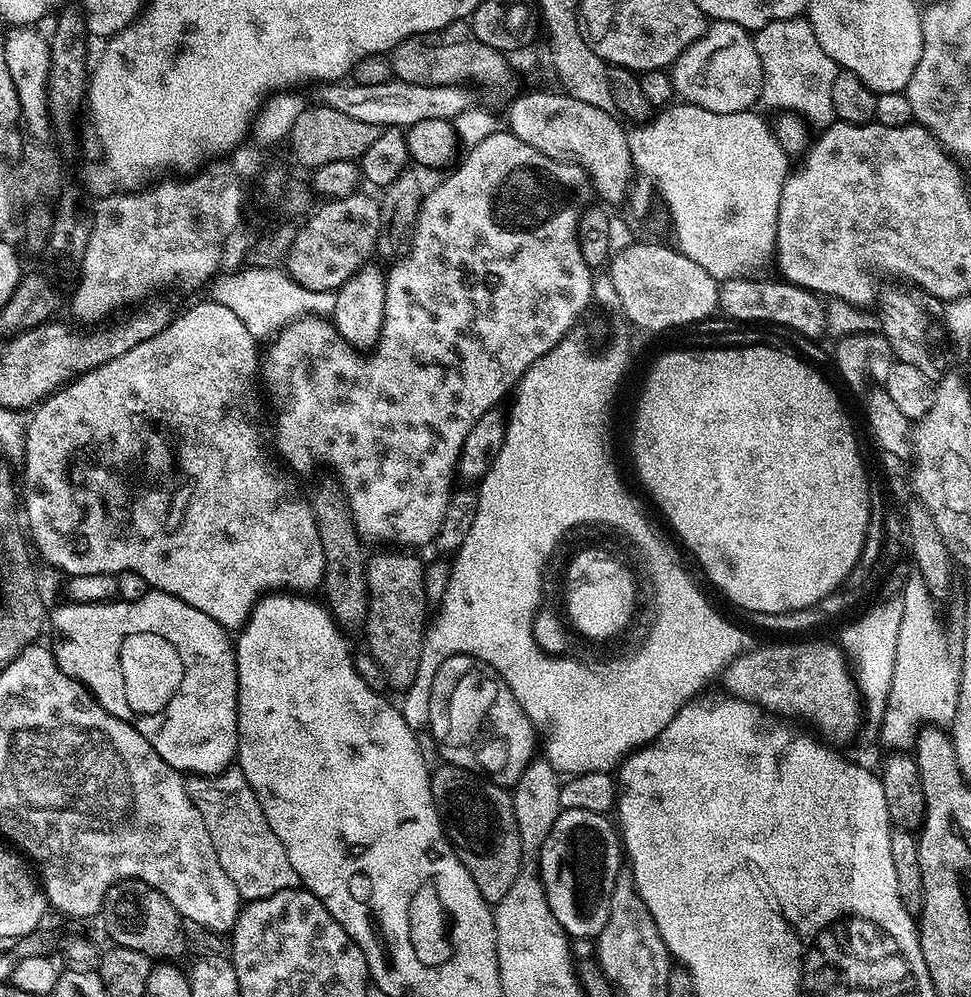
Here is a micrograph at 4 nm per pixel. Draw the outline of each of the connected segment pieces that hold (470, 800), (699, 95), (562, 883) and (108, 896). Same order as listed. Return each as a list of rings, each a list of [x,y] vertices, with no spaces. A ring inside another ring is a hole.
[[[448,762],[441,768],[433,767],[430,775],[432,777],[430,794],[434,798],[436,813],[448,840],[452,843],[456,857],[460,859],[462,866],[466,866],[468,876],[474,878],[474,886],[478,886],[482,898],[489,902],[499,900],[517,875],[518,869],[521,867],[521,865],[519,866],[520,859],[522,859],[520,831],[511,795],[505,789],[503,792],[495,784],[495,782],[497,783],[495,779],[478,772],[471,772],[468,768],[459,768],[455,762]]]
[[[713,21],[704,35],[675,60],[670,69],[674,94],[685,103],[702,106],[718,114],[749,111],[759,101],[762,62],[753,35],[737,23]]]
[[[564,808],[554,819],[552,819],[552,825],[544,838],[544,843],[541,844],[538,849],[538,857],[539,856],[540,868],[538,867],[538,875],[541,882],[544,884],[544,893],[548,899],[550,910],[554,914],[554,918],[564,927],[565,933],[567,933],[569,937],[595,937],[596,933],[602,930],[602,926],[608,917],[608,895],[612,892],[613,884],[616,883],[618,875],[616,866],[619,862],[621,865],[622,862],[622,844],[618,839],[618,832],[614,827],[613,821],[603,812],[591,812],[590,810],[582,810],[581,808]]]
[[[117,880],[111,884],[104,892],[104,899],[100,901],[98,916],[104,919],[104,932],[117,948],[141,952],[145,958],[152,958],[159,952],[173,952],[176,956],[184,952],[185,925],[182,917],[176,913],[174,906],[170,906],[165,896],[146,886],[146,882]]]

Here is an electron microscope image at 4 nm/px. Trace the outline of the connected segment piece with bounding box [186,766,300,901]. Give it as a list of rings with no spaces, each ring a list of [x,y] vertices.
[[[228,766],[215,774],[193,775],[186,787],[189,798],[196,803],[198,814],[202,814],[202,822],[206,824],[210,842],[218,854],[218,862],[222,862],[222,870],[226,870],[226,878],[234,882],[245,901],[261,900],[278,890],[294,888],[300,884],[294,866],[290,866],[290,858],[286,858],[282,842],[278,842],[278,834],[270,830],[270,822],[266,822],[266,814],[262,814],[262,806],[257,802],[254,790],[246,782],[239,767]]]

